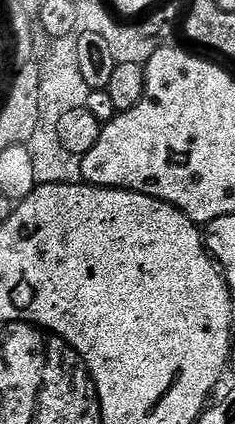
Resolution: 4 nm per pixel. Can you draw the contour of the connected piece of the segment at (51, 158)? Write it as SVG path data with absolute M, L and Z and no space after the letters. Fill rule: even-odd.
M76 39L54 40L49 46L45 64L40 65L41 124L35 126L35 134L31 134L28 142L31 163L38 184L79 184L82 183L81 157L73 156L67 150L63 150L63 142L59 142L59 118L63 118L63 114L68 114L70 110L83 108L91 90L87 82L83 82L83 73L79 70L79 50Z

